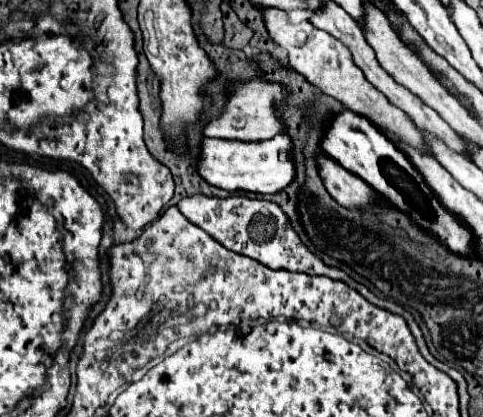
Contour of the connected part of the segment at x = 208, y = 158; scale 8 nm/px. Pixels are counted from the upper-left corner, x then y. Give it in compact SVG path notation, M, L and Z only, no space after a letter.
M278 134L276 138L262 140L262 142L240 142L240 140L222 140L222 138L202 138L200 142L200 156L196 160L196 172L206 180L210 186L236 192L254 192L254 194L274 194L286 188L294 180L294 162L290 158L292 154L292 140L284 134Z

